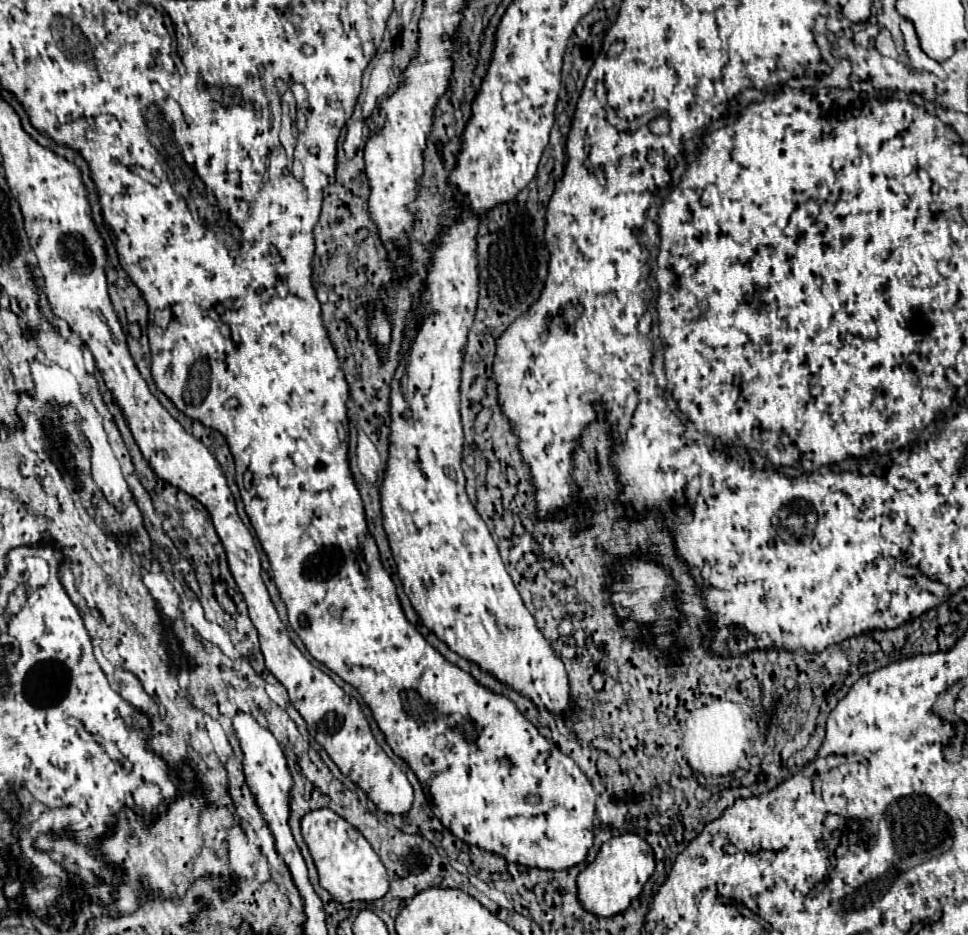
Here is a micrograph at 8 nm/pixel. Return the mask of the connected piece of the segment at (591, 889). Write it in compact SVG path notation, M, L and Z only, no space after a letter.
M625 833L619 837L609 839L603 843L599 849L597 857L593 863L587 865L585 871L579 873L577 877L577 887L579 887L579 901L581 905L599 917L613 917L629 907L629 903L639 897L643 885L655 871L655 857L653 849L645 839L641 839L635 833Z

